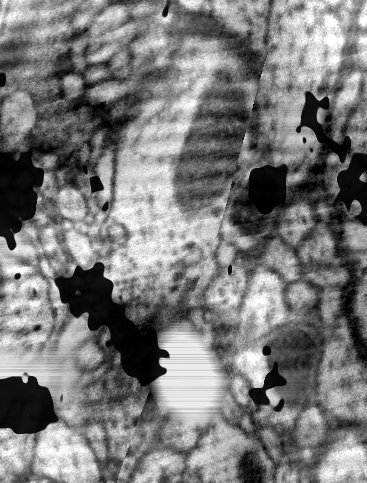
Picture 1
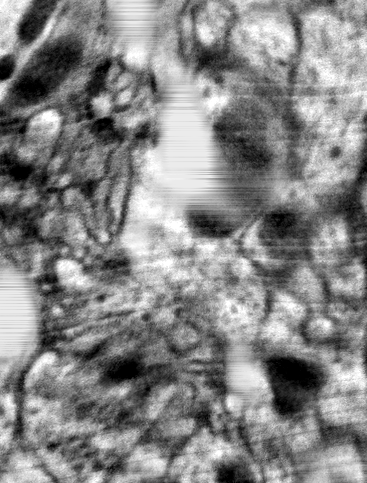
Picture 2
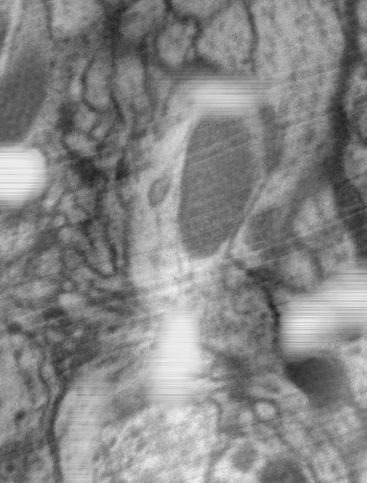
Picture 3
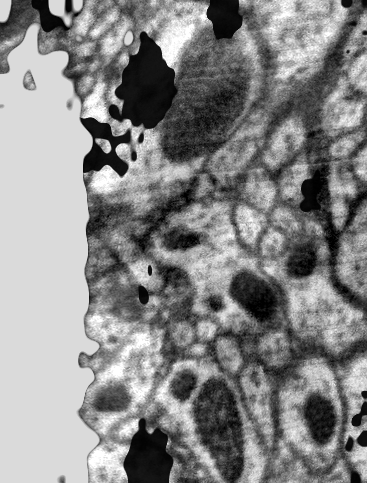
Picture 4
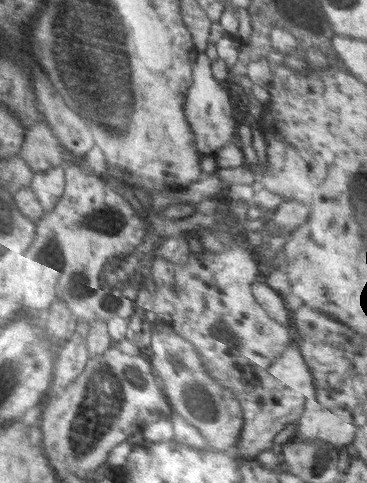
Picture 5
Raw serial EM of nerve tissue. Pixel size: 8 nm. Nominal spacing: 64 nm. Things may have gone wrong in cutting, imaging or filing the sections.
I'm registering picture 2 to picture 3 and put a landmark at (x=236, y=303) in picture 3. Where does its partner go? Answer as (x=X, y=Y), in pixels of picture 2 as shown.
(x=232, y=287)

